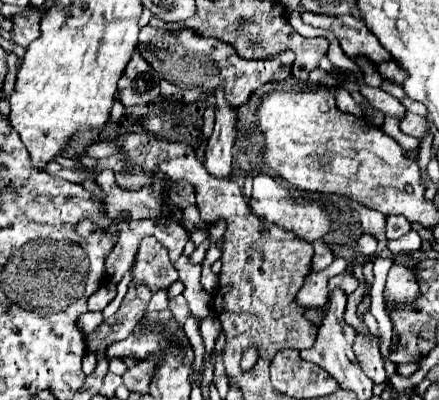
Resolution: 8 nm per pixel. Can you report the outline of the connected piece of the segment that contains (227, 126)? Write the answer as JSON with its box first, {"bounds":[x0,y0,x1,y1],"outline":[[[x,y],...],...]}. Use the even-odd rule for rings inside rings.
{"bounds":[205,86,237,178],"outline":[[[223,86],[215,90],[215,128],[205,150],[205,168],[211,176],[231,178],[233,144],[237,134],[237,110],[225,98]]]}

